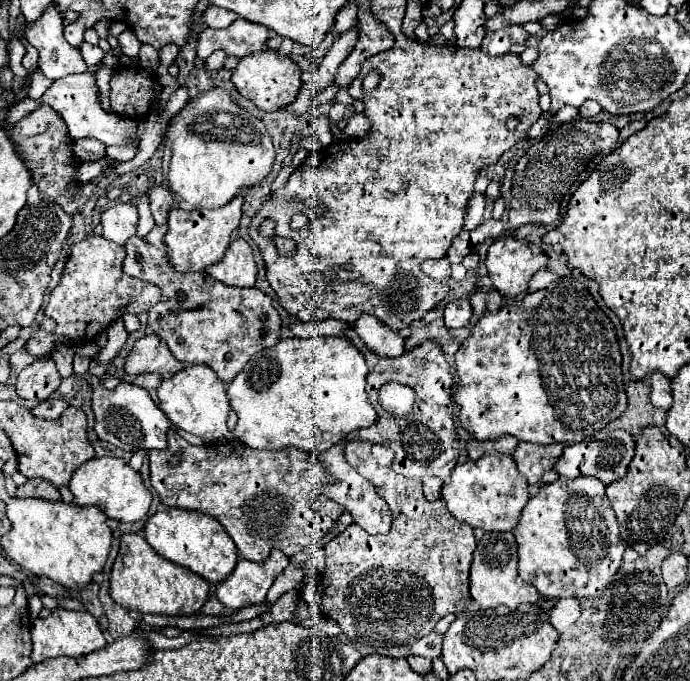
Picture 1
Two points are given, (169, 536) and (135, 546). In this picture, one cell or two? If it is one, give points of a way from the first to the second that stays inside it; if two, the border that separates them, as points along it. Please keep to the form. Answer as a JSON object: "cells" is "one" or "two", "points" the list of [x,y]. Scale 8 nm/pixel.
{"cells":"two","points":[[143,533],[145,540],[155,549],[159,556],[179,564],[179,566],[188,568],[191,572],[210,582],[212,587]]}

